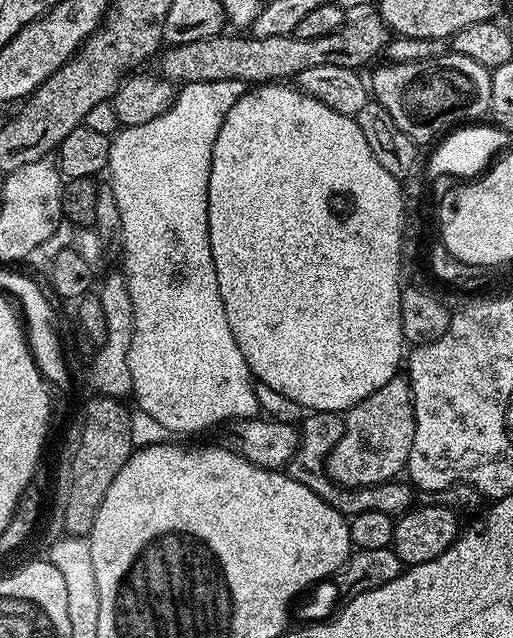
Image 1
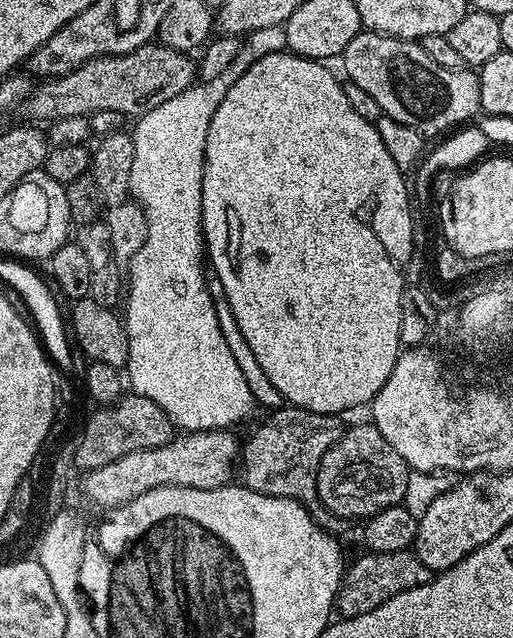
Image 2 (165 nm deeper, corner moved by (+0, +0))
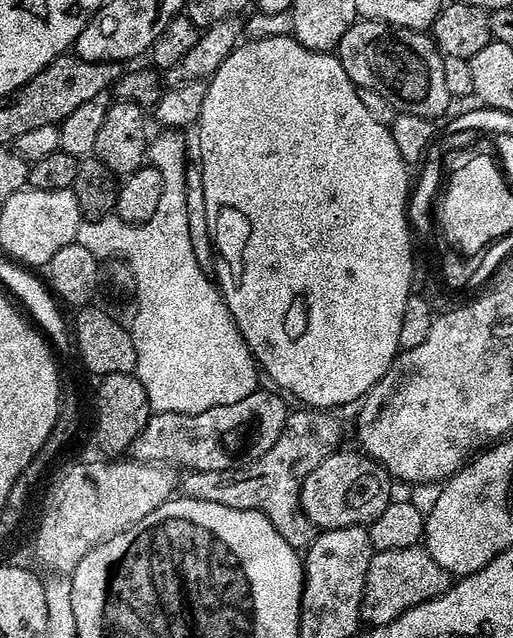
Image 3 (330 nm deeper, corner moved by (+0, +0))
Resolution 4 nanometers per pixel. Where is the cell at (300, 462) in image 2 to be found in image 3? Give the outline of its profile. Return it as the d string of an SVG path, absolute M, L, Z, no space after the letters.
M307 406L299 410L301 412L289 411L286 426L282 426L282 434L278 434L278 442L274 442L262 458L249 460L247 464L230 470L185 471L182 476L183 495L192 500L218 502L222 506L261 512L292 548L307 550L312 545L312 539L318 535L318 529L302 510L302 486L310 470L341 447L340 420L328 410Z

